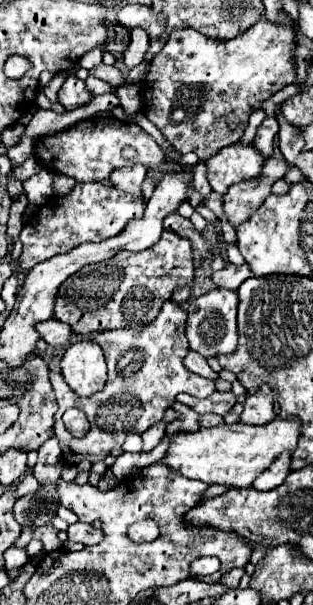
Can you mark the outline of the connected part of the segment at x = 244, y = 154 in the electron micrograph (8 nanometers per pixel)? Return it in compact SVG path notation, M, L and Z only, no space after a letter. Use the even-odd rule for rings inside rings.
M237 142L225 146L225 150L219 150L207 160L209 184L215 192L223 194L231 184L261 174L263 162L265 158L253 150L253 144Z

